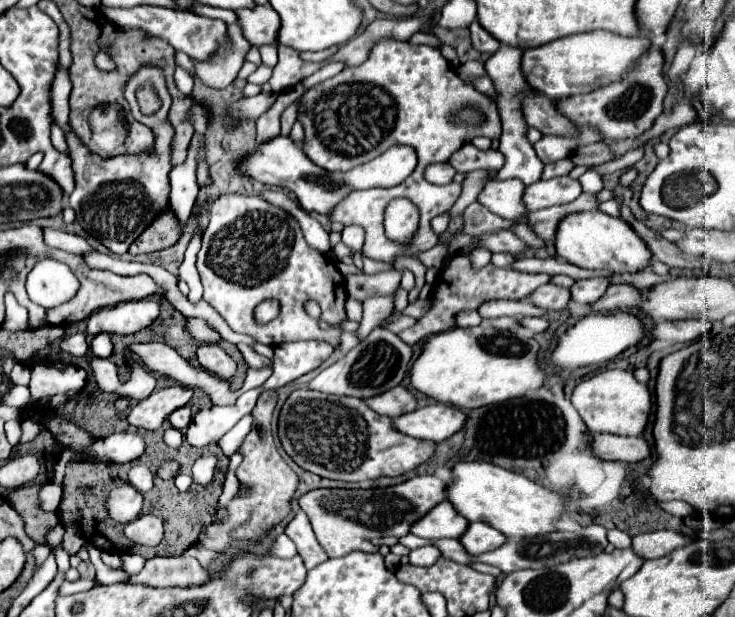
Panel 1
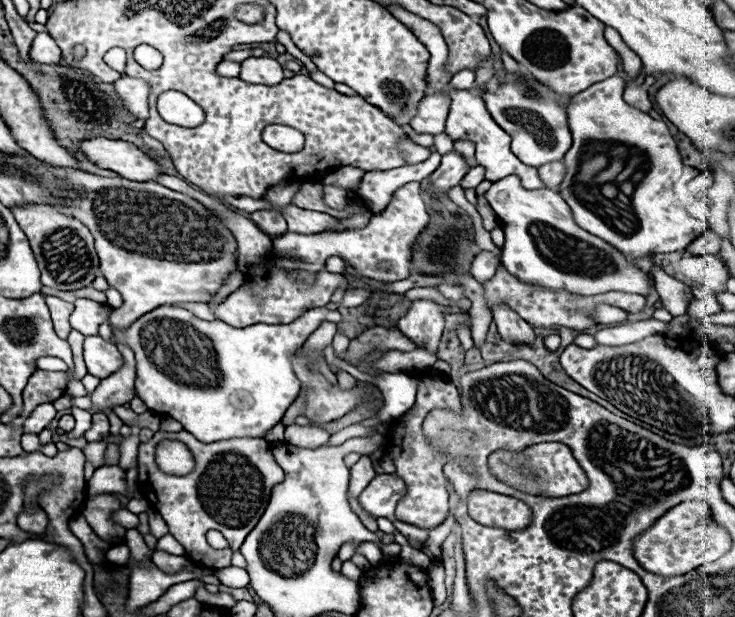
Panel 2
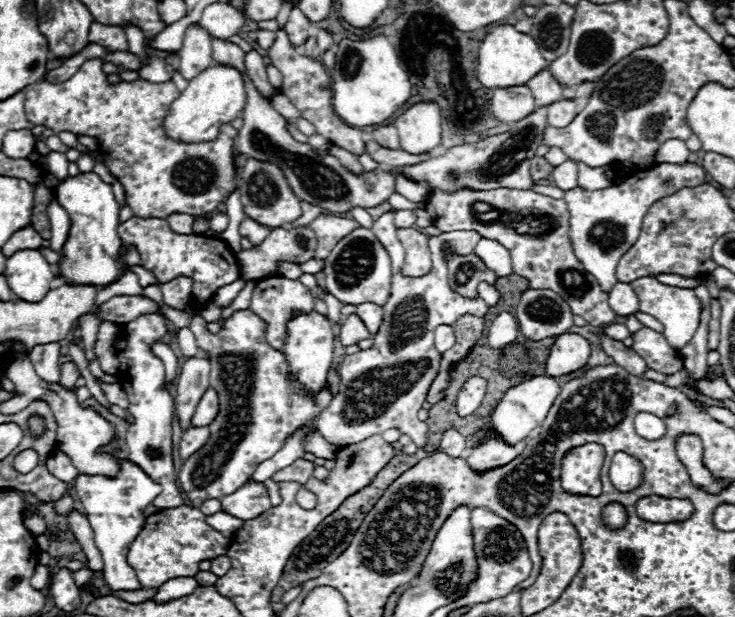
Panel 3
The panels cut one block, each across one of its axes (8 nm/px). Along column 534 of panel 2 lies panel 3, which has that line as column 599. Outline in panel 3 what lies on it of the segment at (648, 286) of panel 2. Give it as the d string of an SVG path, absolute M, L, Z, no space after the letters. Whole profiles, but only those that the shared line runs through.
M656 164L646 170L634 170L626 182L620 186L610 186L604 190L582 190L574 188L564 194L564 200L570 210L570 238L576 258L580 258L584 270L588 270L598 282L604 292L614 288L616 280L616 266L622 254L636 242L642 230L642 220L650 206L660 198L674 194L676 190L688 186L698 186L704 182L704 168L698 164Z

